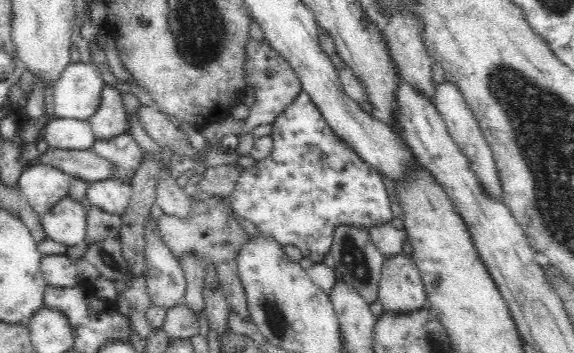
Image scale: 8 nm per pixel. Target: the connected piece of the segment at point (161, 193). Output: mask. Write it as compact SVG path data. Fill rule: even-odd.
M165 165L156 186L156 203L161 207L163 214L190 219L192 200L188 195L169 174L169 165Z

